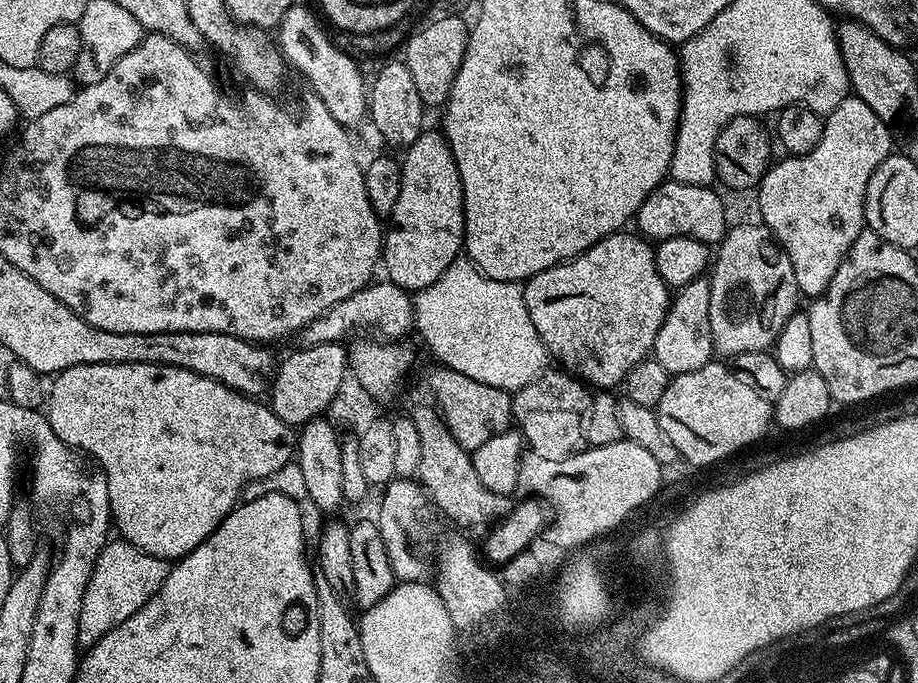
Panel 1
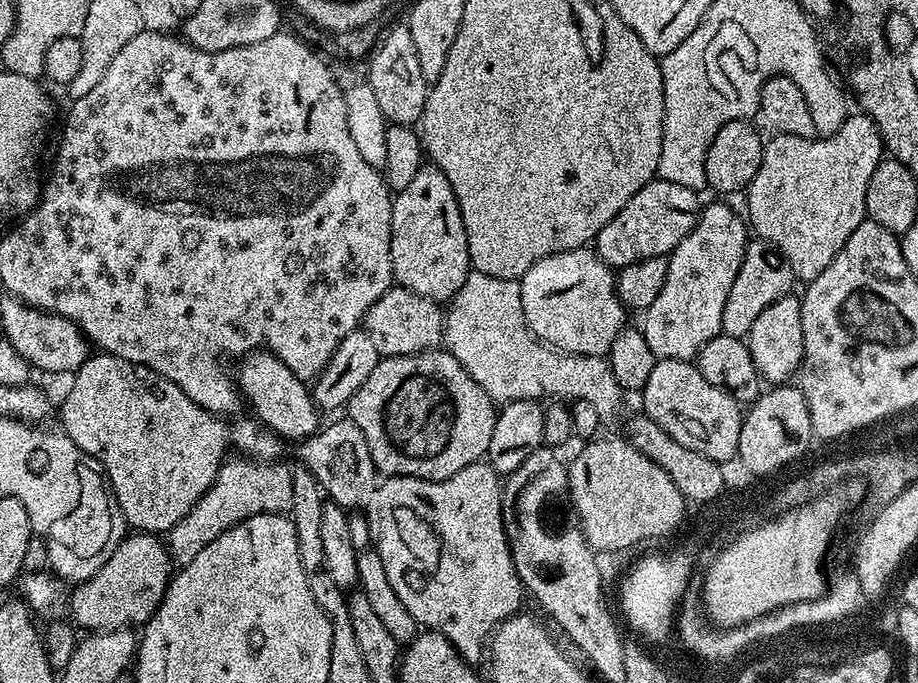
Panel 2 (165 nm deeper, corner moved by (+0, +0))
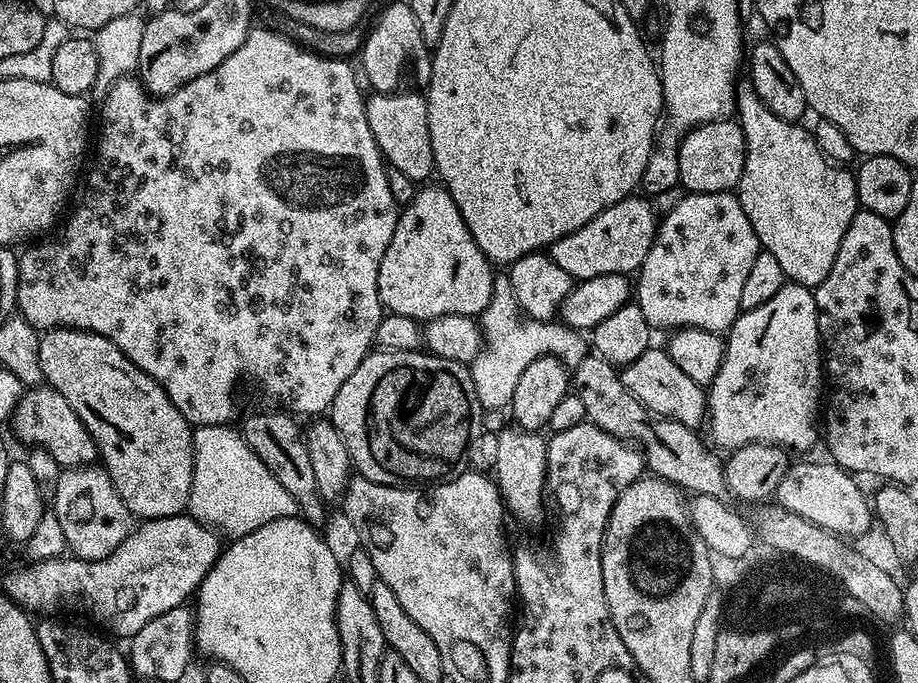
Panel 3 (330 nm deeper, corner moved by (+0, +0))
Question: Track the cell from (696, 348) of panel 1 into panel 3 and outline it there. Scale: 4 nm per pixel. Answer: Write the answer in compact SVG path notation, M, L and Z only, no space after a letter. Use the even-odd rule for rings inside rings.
M693 192L681 195L674 210L663 213L650 254L642 262L634 280L634 300L639 304L646 322L654 330L697 328L721 334L727 333L742 311L742 286L750 275L750 266L761 252L754 226L742 210L739 195L732 192Z

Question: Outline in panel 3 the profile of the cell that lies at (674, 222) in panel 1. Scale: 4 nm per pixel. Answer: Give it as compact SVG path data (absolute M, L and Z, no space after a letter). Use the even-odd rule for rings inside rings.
M633 194L622 202L602 210L586 226L568 236L558 238L550 245L552 261L573 281L598 278L602 274L636 274L639 273L646 254L656 237L658 213L643 195Z

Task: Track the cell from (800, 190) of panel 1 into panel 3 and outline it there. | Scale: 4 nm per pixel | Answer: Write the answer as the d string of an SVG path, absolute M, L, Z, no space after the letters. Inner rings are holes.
M741 79L736 85L735 115L746 142L744 169L738 185L742 210L746 210L750 226L754 226L761 249L774 254L785 277L793 284L804 284L814 290L823 282L826 274L830 274L838 246L842 246L842 237L846 235L846 226L850 226L857 214L855 175L847 167L827 160L818 150L815 135L809 129L807 132L803 123L783 120L778 118L778 114L770 114L767 106L756 97L751 79Z

